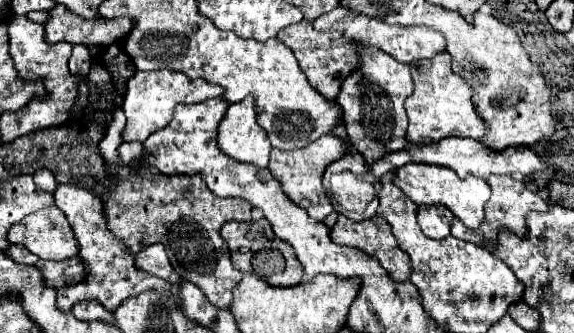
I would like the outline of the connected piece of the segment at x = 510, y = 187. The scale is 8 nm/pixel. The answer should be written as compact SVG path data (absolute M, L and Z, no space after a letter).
M490 176L490 178L486 178L486 182L490 182L492 196L490 196L490 200L486 202L484 222L482 222L478 228L472 230L472 228L466 228L458 218L454 218L454 222L452 222L452 236L454 236L454 238L464 240L464 242L474 242L474 244L480 246L480 244L486 242L486 240L494 240L498 228L502 228L502 226L510 228L514 234L524 234L524 230L526 230L526 222L524 222L526 214L528 214L530 210L546 210L546 208L548 208L548 202L542 200L542 198L538 198L538 196L534 194L534 190L530 192L530 190L524 186L524 182L520 182L520 180L514 180L514 178L510 178L510 176Z

